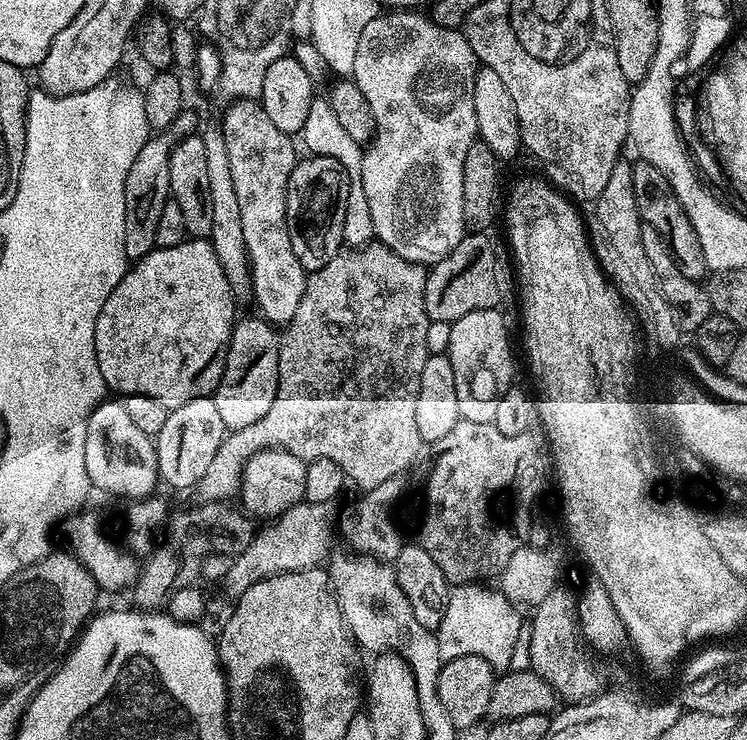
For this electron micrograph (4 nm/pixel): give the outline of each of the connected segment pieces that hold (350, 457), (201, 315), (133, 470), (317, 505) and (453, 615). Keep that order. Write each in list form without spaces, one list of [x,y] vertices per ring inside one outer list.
[[[369,242],[359,250],[341,250],[336,253],[334,258],[330,258],[330,262],[326,262],[326,266],[311,273],[305,279],[304,293],[302,300],[298,302],[298,310],[294,310],[294,318],[290,318],[290,322],[283,325],[278,336],[280,342],[278,346],[278,394],[274,394],[274,402],[271,404],[270,410],[266,410],[266,415],[258,418],[258,422],[254,422],[254,426],[245,426],[243,430],[234,430],[225,435],[222,446],[218,446],[218,454],[214,454],[214,459],[210,461],[206,474],[202,474],[198,485],[199,499],[204,502],[210,500],[231,501],[240,491],[240,475],[244,472],[245,462],[254,454],[264,452],[267,448],[280,448],[283,452],[294,454],[294,458],[305,462],[318,458],[330,458],[334,462],[338,462],[338,466],[342,466],[345,477],[351,483],[353,480],[360,490],[379,486],[382,482],[386,482],[386,478],[404,476],[407,468],[419,458],[420,447],[422,447],[418,434],[418,421],[414,419],[414,402],[418,394],[418,386],[422,382],[422,366],[426,366],[430,355],[426,346],[429,317],[423,302],[427,278],[425,265],[412,264],[379,242]]]
[[[185,238],[178,246],[153,248],[150,254],[146,254],[141,260],[135,261],[129,267],[124,277],[118,282],[118,286],[114,286],[110,298],[106,298],[106,302],[102,306],[102,314],[98,314],[98,322],[94,326],[94,350],[98,358],[98,370],[102,370],[105,385],[111,391],[113,388],[114,391],[120,392],[116,394],[123,394],[124,396],[146,394],[150,398],[158,398],[158,402],[165,404],[169,410],[182,406],[194,398],[212,396],[224,373],[224,359],[228,353],[228,343],[232,337],[232,325],[238,319],[236,304],[238,304],[237,297],[232,295],[232,287],[218,262],[218,256],[214,254],[212,245],[207,239]]]
[[[119,399],[101,400],[86,422],[86,474],[93,489],[101,488],[112,496],[143,498],[157,491],[156,445],[153,437],[136,429]]]
[[[304,500],[283,512],[275,522],[269,523],[272,524],[269,528],[261,527],[244,553],[233,559],[230,570],[224,575],[223,587],[228,587],[225,589],[229,593],[239,594],[254,586],[254,582],[271,576],[323,565],[332,542],[332,519],[336,516],[334,509],[333,502]]]
[[[483,583],[458,584],[448,593],[448,605],[442,614],[442,622],[434,629],[441,661],[462,658],[474,654],[486,658],[490,666],[497,670],[509,667],[516,643],[521,643],[520,616],[517,605],[504,597],[495,587],[484,588]]]

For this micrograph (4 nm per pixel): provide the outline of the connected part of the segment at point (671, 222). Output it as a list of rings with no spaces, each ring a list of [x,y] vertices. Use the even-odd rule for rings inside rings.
[[[637,159],[632,164],[632,194],[636,199],[636,209],[640,212],[641,221],[654,226],[654,230],[658,230],[678,270],[682,270],[686,278],[703,281],[706,269],[702,258],[702,245],[698,243],[698,234],[694,234],[694,226],[690,226],[686,212],[672,195],[672,188],[666,182],[666,178],[654,166],[650,166],[642,159]]]

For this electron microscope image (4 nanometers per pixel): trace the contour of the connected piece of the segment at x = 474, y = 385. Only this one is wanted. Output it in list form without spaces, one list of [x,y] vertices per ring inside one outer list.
[[[494,308],[474,310],[452,324],[446,355],[450,366],[454,366],[454,390],[458,390],[461,420],[491,424],[498,398],[513,387],[512,348],[508,345],[508,328],[502,313]]]

